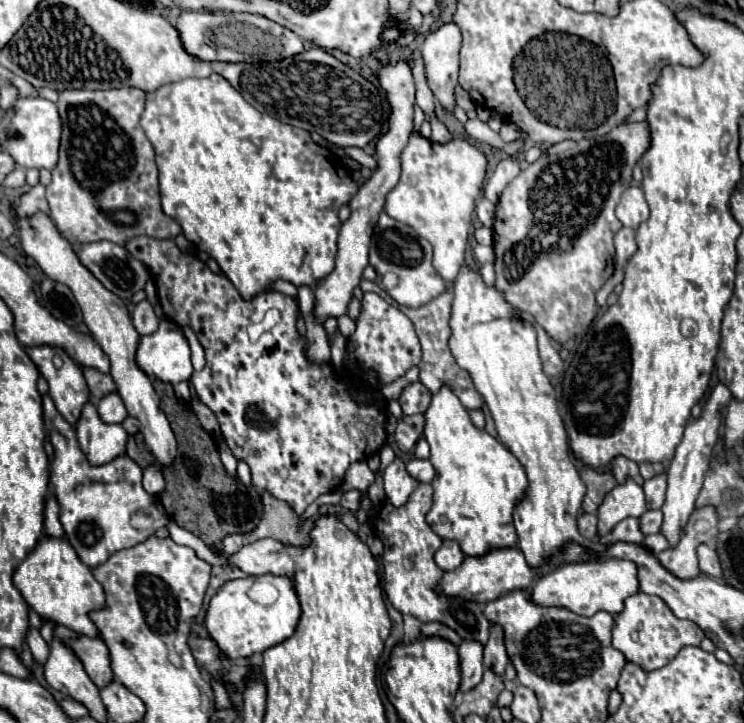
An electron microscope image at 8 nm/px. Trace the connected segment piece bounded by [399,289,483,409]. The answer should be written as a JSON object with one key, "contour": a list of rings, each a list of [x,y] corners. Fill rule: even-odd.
{"contour":[[[447,289],[445,293],[441,293],[437,299],[433,299],[431,303],[423,305],[423,307],[411,309],[411,307],[403,307],[401,305],[399,309],[413,321],[417,337],[421,341],[421,349],[423,349],[423,359],[419,363],[419,379],[421,379],[421,383],[425,387],[429,387],[431,393],[437,393],[437,389],[441,385],[449,385],[455,391],[455,395],[461,399],[463,407],[467,407],[467,409],[479,409],[483,405],[481,395],[477,393],[477,389],[475,389],[469,373],[465,373],[465,369],[461,369],[455,363],[455,359],[453,359],[453,355],[451,355],[449,347],[447,347],[447,339],[449,339],[449,333],[451,333],[449,331],[449,307],[451,307],[451,299],[453,299],[453,293]]]}

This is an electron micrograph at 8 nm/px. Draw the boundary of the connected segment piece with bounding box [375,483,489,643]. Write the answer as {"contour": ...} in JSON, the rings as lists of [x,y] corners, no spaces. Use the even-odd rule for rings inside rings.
{"contour":[[[419,483],[405,505],[381,509],[377,513],[375,533],[383,539],[387,553],[383,553],[383,569],[387,559],[387,577],[383,579],[383,589],[397,611],[415,615],[421,621],[441,621],[447,627],[455,629],[463,639],[477,639],[479,643],[485,643],[489,637],[489,625],[481,605],[477,605],[475,601],[461,601],[461,597],[445,597],[437,591],[443,577],[443,569],[433,561],[433,553],[441,547],[443,539],[437,537],[437,533],[433,533],[433,529],[429,529],[429,523],[425,521],[425,515],[431,507],[431,497],[433,487],[429,483]],[[397,537],[401,539],[401,545],[395,545]],[[405,557],[413,561],[411,569],[403,565]]]}

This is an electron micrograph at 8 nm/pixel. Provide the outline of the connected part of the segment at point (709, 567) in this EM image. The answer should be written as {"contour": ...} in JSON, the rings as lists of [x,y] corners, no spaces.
{"contour":[[[699,545],[697,555],[699,555],[699,567],[703,573],[717,577],[717,579],[723,579],[723,569],[721,569],[716,549],[709,547],[709,545]]]}

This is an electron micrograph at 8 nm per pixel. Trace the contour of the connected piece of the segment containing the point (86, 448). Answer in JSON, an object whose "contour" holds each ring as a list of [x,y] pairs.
{"contour":[[[89,401],[77,421],[77,439],[89,463],[103,465],[125,453],[127,431],[119,423],[103,423],[95,405]]]}

